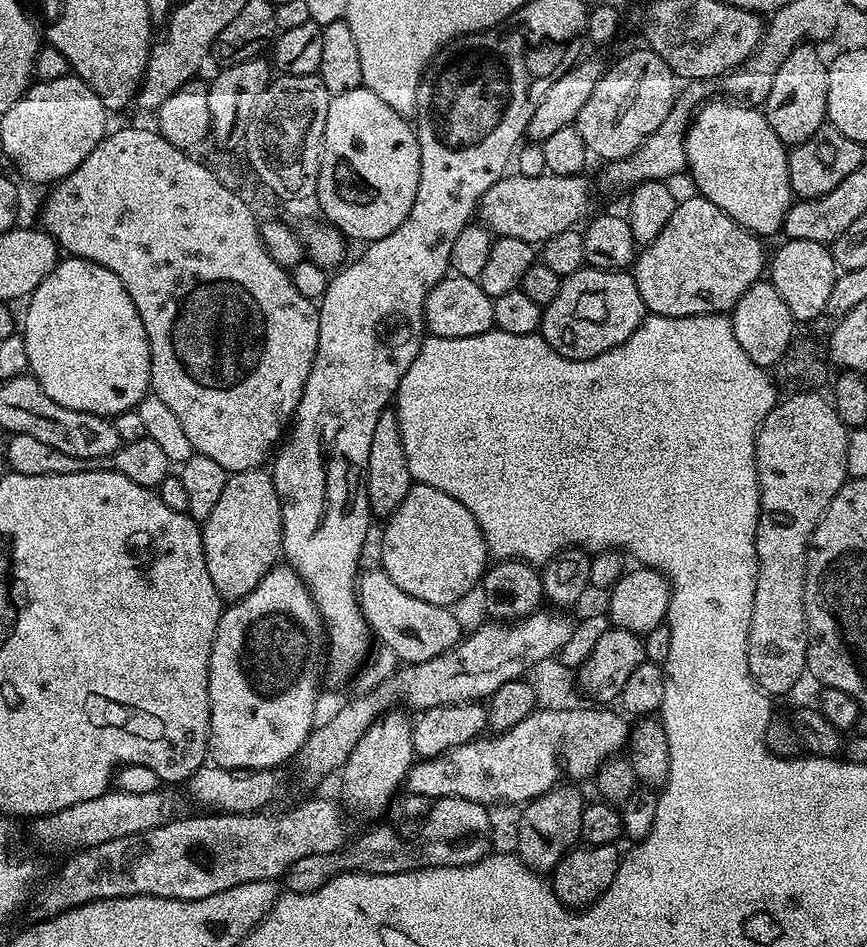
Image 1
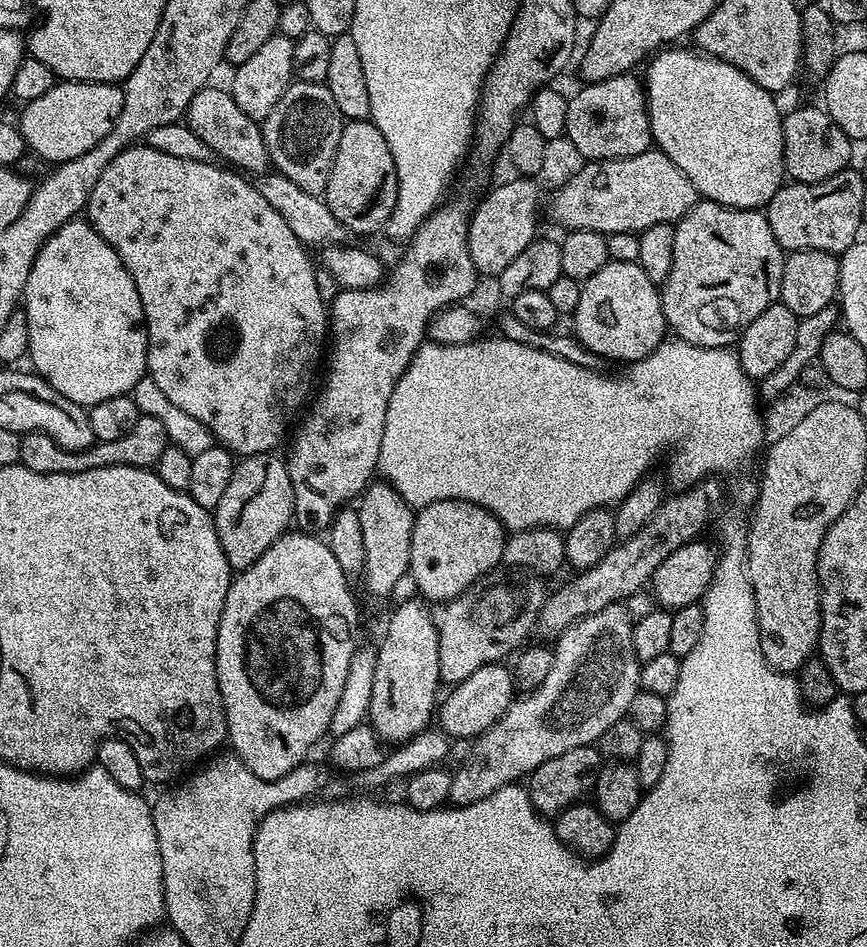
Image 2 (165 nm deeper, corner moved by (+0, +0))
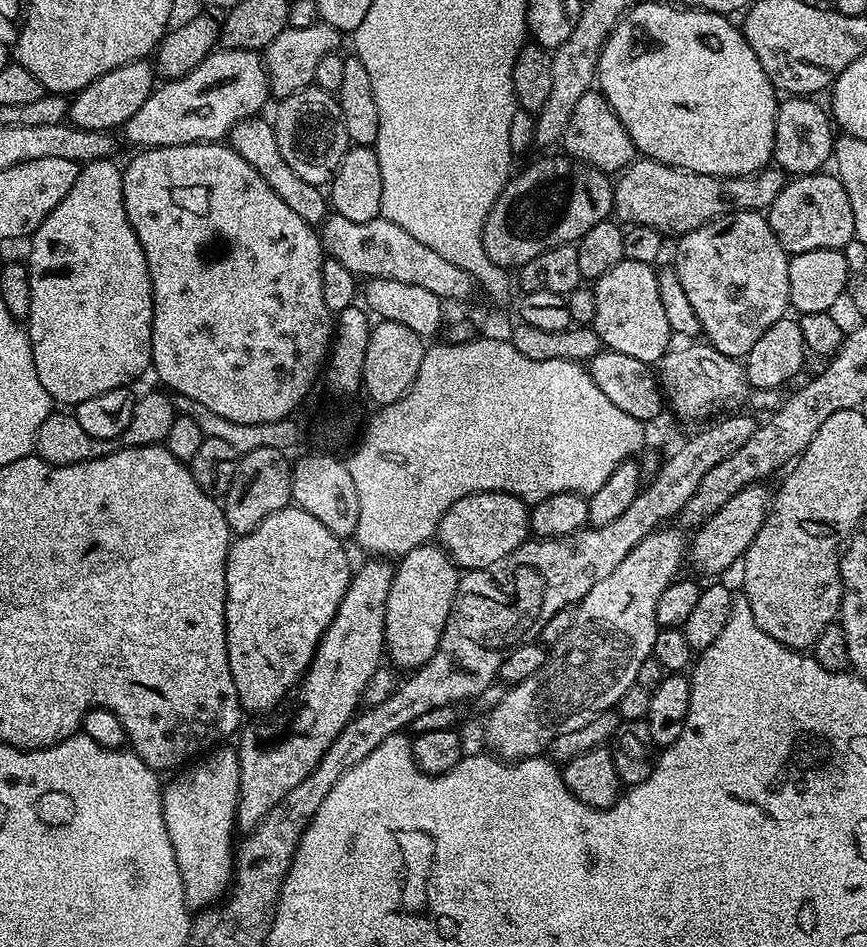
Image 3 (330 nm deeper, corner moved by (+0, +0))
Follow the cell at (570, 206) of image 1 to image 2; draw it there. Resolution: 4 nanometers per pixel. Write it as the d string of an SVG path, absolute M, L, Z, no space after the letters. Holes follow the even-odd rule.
M649 150L638 154L637 156L627 156L626 158L618 158L617 160L593 160L586 162L582 166L582 170L579 170L578 174L574 174L564 184L559 185L555 189L556 192L552 196L552 201L547 201L546 212L552 215L552 220L556 224L561 224L564 230L594 230L595 232L602 232L605 234L611 234L614 232L634 232L642 233L650 226L658 226L659 224L671 224L675 225L676 221L683 218L683 216L691 210L698 202L698 193L694 182L690 182L690 178L686 178L686 174L682 174L682 170L678 170L678 166L674 166L674 162L665 152L659 150Z

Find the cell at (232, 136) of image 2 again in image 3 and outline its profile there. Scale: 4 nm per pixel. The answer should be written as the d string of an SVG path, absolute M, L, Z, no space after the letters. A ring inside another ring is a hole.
M263 115L250 116L235 124L230 133L230 146L239 156L246 158L246 162L250 162L250 166L254 166L258 174L262 174L266 186L270 186L270 190L274 190L274 194L278 194L278 198L282 198L282 202L286 202L286 206L290 206L290 210L294 210L294 214L302 218L302 222L310 226L323 225L330 215L329 197L320 193L323 192L321 185L306 182L306 178L298 178L298 174L294 174L290 162L282 158L282 150L278 150L273 121L264 119Z

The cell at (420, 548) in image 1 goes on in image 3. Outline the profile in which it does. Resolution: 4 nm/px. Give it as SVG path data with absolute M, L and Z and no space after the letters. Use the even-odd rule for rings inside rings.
M479 492L458 498L442 518L438 543L461 570L494 566L529 539L529 511L528 504L505 492Z

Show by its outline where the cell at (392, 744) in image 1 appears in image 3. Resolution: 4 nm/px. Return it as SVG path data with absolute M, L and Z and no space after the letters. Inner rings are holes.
M436 542L418 546L399 557L392 574L392 589L386 598L384 619L386 656L389 661L393 660L391 663L397 669L418 669L432 657L434 650L438 650L461 575L461 569Z

